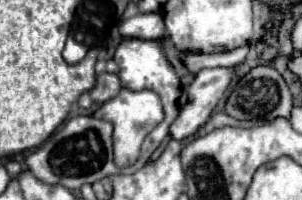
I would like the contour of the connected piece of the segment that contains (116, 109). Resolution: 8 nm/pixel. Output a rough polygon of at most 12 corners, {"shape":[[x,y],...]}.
{"shape":[[122,88],[92,116],[114,124],[114,162],[136,162],[160,96]]}

